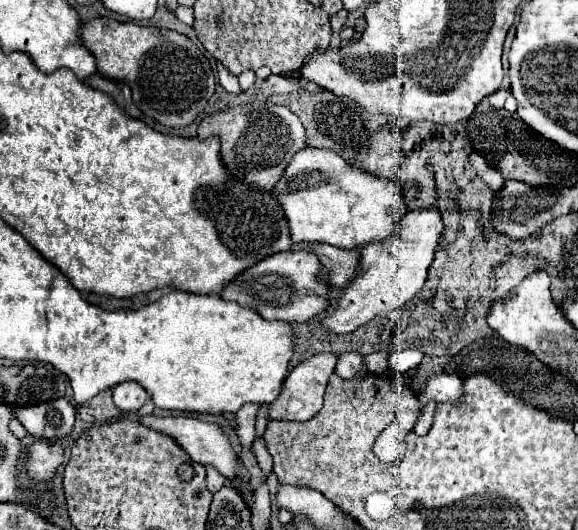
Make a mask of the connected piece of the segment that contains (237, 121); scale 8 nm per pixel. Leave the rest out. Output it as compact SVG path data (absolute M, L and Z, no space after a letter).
M271 75L261 83L261 91L253 103L229 107L225 111L203 117L197 129L199 139L217 135L221 139L221 157L225 165L237 177L243 177L247 183L259 185L261 189L271 189L275 181L279 181L279 177L285 173L287 165L291 163L291 157L307 145L307 135L299 117L287 107L271 103L269 97L275 93L289 93L291 89L299 89L299 81L301 79L293 81L279 75Z

